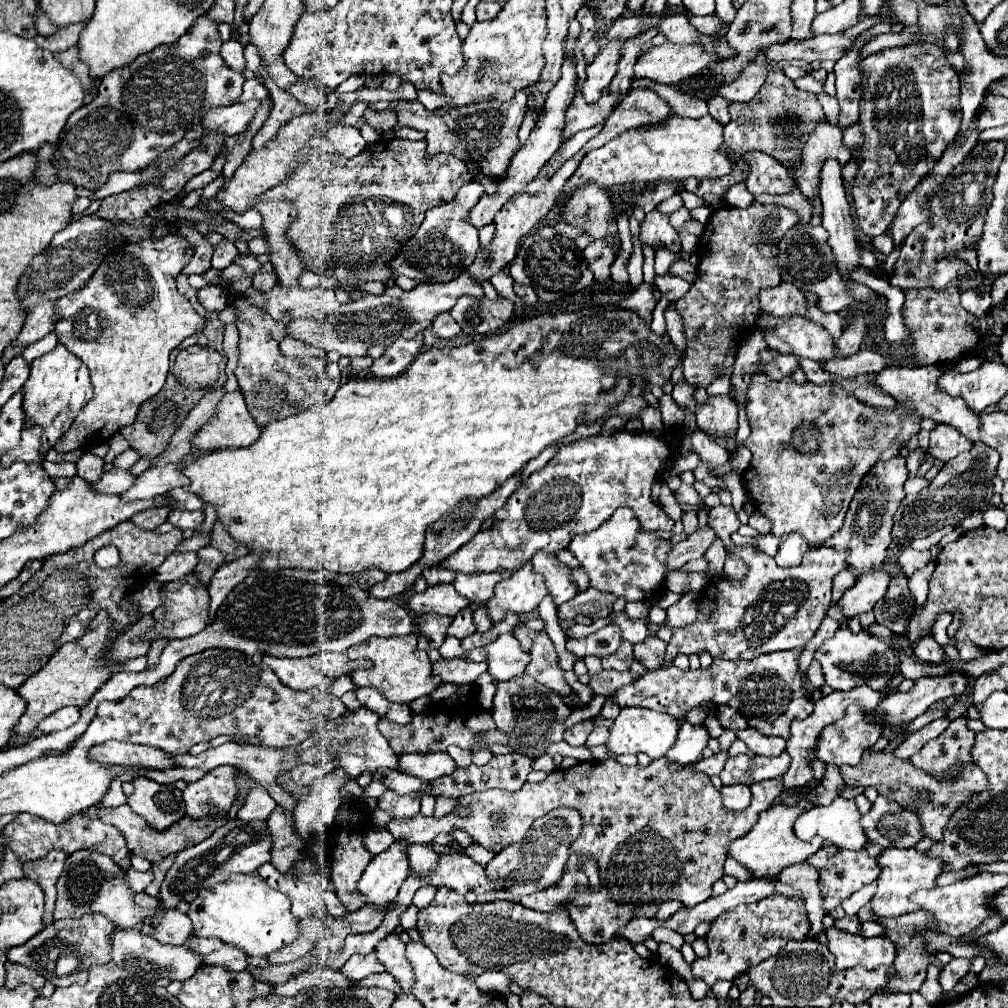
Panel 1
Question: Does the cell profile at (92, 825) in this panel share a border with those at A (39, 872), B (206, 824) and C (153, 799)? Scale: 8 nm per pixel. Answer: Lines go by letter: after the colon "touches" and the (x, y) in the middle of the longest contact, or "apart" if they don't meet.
A: touches (46, 854)
B: touches (119, 830)
C: apart

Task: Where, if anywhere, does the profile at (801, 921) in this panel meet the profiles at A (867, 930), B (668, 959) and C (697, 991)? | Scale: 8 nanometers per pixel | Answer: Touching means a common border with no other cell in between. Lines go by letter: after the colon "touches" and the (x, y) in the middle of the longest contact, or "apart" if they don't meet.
A: apart
B: touches (692, 971)
C: touches (702, 981)

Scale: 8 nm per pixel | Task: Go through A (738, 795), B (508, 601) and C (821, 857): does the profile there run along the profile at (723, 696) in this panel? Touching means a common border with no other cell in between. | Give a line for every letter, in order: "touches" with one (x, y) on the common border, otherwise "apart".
A: apart
B: apart
C: apart

